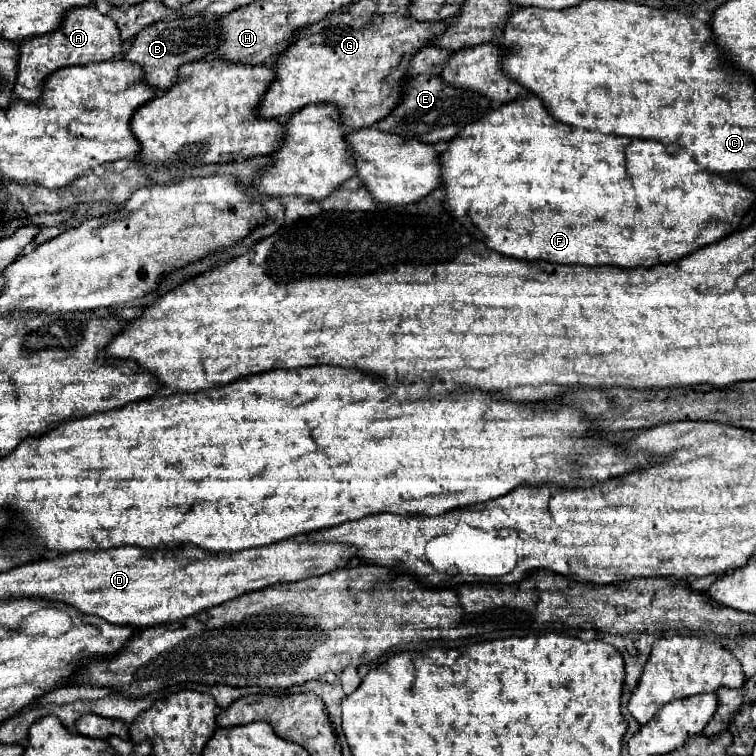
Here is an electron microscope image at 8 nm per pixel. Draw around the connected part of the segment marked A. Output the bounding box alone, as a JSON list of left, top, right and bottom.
[14,6,122,102]

